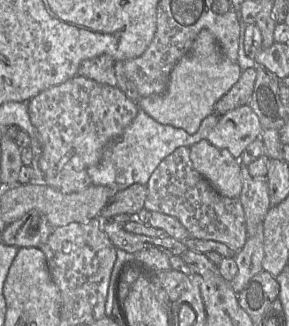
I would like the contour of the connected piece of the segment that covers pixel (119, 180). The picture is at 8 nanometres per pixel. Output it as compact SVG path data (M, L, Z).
M139 107L136 117L123 133L105 148L100 162L88 168L92 184L107 186L117 191L135 183L147 185L151 174L165 157L178 147L191 147L200 140L207 139L209 132L217 125L218 119L215 113L208 115L198 131L189 134L181 128L159 123Z

